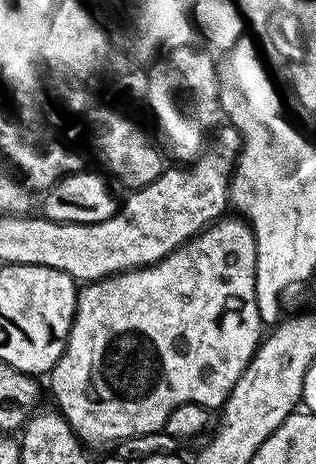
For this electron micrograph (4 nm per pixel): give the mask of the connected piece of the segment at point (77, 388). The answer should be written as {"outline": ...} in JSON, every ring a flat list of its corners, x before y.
{"outline":[[224,218,215,221,211,227,198,232,191,240,187,240,177,250,173,250,164,260,159,260,147,268,134,268,131,272,118,272,116,276,107,276,104,280,92,280,84,283,78,289,75,298,75,317,73,326,69,330,69,338,61,358,51,369,51,392,55,395,54,407,62,412,67,425,75,431,76,436,84,445,108,444,114,445,121,440,128,440,130,436,140,436,150,432,160,431,166,425,169,414,177,410,177,406,186,404,200,404,208,410,222,409,231,387,241,378,245,366,255,356,255,349,261,343,264,335,263,320,259,317,261,298,255,292,255,267,257,266,257,250,255,249,255,235,251,233,251,226,242,218]]}

